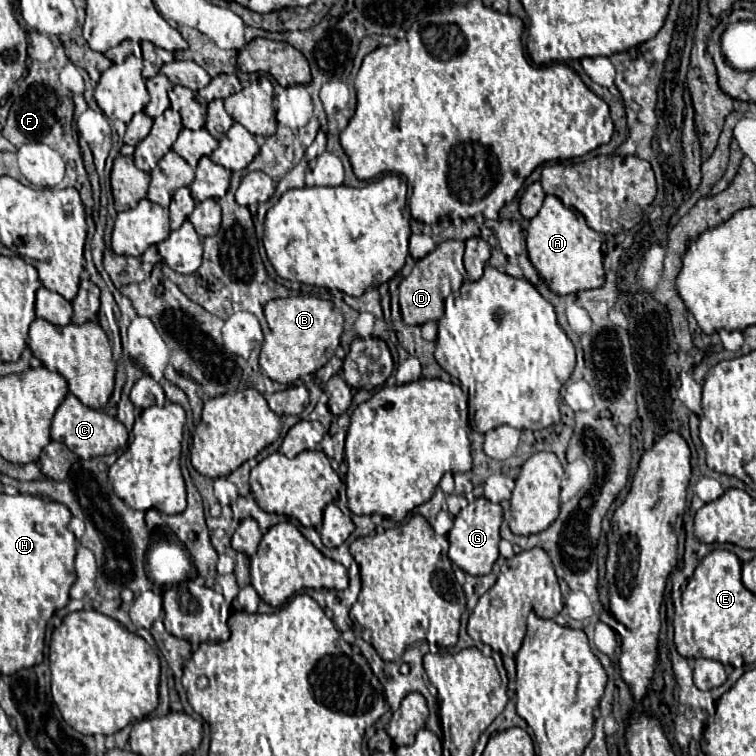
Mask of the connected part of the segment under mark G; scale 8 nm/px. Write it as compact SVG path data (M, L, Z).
M475 498L469 502L453 520L453 528L447 534L449 540L449 560L457 564L463 572L471 576L489 574L497 556L499 556L499 526L503 520L503 512L499 504L489 502L487 498Z

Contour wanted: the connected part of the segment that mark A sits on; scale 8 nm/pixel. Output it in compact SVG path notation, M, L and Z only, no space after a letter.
M545 196L539 214L529 222L527 250L531 264L555 294L575 294L605 284L601 234L589 228L579 212L563 206L555 196Z

